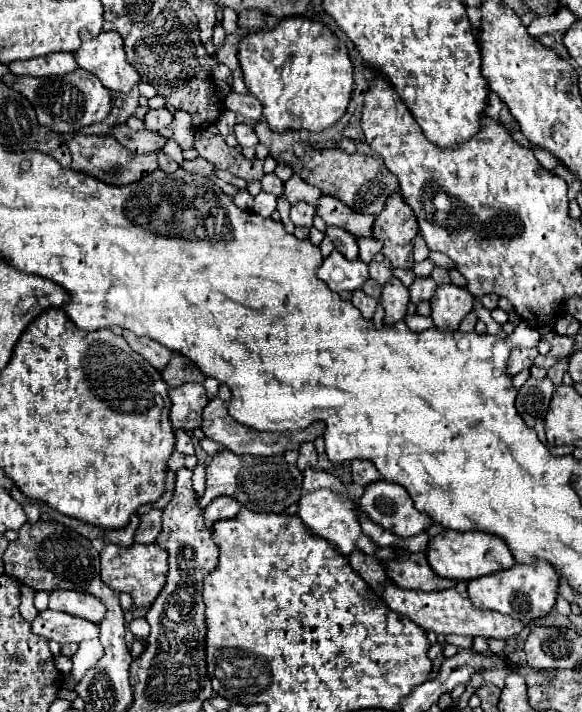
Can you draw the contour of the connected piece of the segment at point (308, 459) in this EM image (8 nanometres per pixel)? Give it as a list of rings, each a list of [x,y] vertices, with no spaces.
[[[301,443],[297,467],[299,467],[299,469],[305,469],[307,465],[315,467],[315,463],[317,463],[317,451],[315,451],[315,445],[313,445],[313,443]]]

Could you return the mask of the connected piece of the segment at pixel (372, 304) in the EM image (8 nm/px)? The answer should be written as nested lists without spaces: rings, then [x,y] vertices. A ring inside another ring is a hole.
[[[361,289],[359,291],[355,291],[353,293],[353,299],[351,299],[351,303],[363,313],[363,317],[367,317],[367,319],[371,319],[373,317],[373,313],[375,313],[375,307],[377,307],[377,299],[373,299],[371,295],[367,295],[367,293],[363,293]]]

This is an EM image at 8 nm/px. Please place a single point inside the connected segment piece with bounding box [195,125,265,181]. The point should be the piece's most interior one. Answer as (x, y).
(210, 145)

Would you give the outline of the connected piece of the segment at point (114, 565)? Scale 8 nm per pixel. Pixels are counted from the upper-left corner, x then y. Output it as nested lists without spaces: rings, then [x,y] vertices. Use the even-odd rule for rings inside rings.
[[[105,543],[101,551],[101,579],[115,593],[129,593],[133,597],[135,607],[149,607],[159,591],[165,585],[167,577],[167,551],[159,545],[131,545],[131,547],[115,547],[115,543]]]

